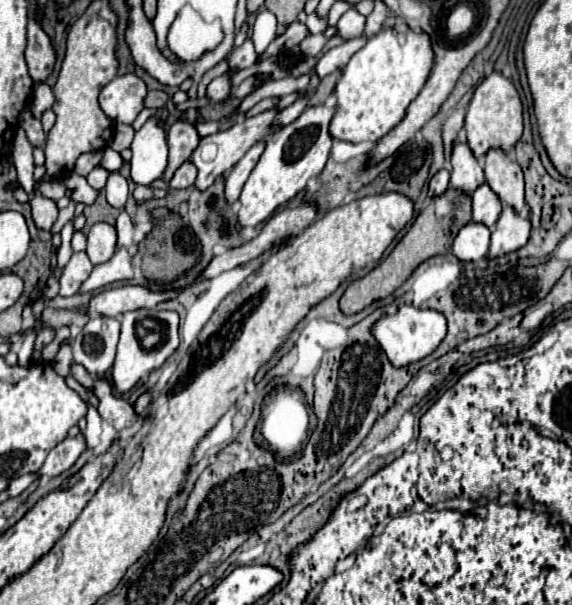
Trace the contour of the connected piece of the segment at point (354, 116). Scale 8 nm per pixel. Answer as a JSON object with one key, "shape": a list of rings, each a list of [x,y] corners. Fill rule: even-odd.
{"shape":[[[404,21],[396,23],[394,27],[388,27],[380,31],[378,35],[370,37],[368,43],[356,51],[346,65],[344,75],[336,83],[336,115],[330,123],[330,135],[334,139],[350,141],[350,143],[362,143],[362,141],[378,141],[384,137],[388,131],[392,131],[406,115],[406,109],[410,101],[422,91],[430,71],[434,65],[434,49],[428,33],[416,33],[412,31]]]}

